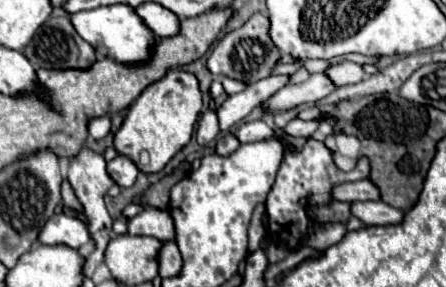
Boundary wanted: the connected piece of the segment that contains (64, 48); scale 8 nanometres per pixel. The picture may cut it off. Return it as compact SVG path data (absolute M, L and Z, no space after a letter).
M51 16L35 32L33 40L25 48L25 56L35 68L45 68L45 70L69 70L69 68L89 70L97 62L97 52L79 34L77 36L75 34L77 32L75 32L69 16Z

